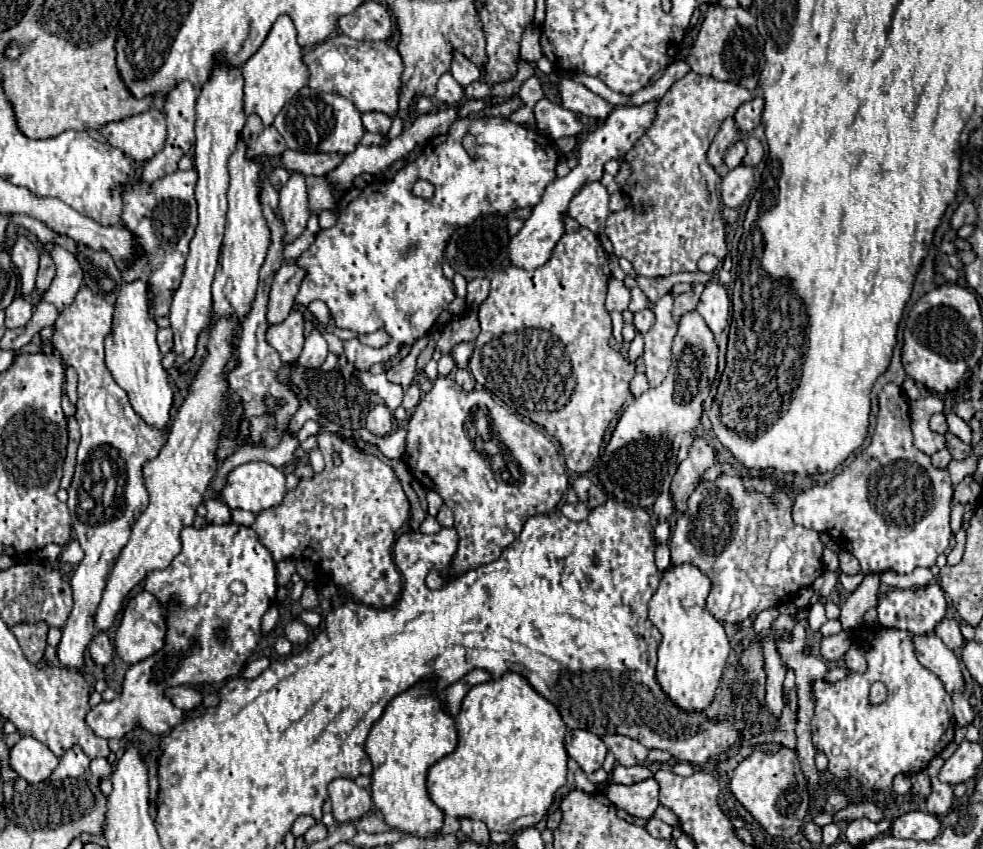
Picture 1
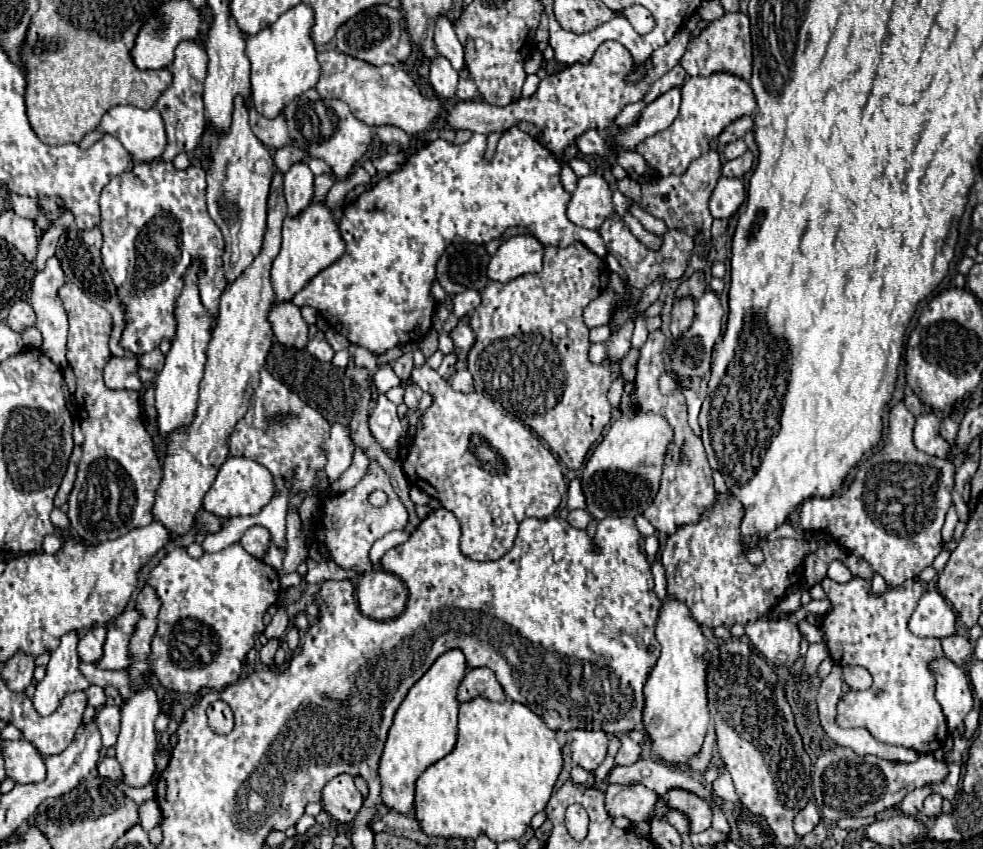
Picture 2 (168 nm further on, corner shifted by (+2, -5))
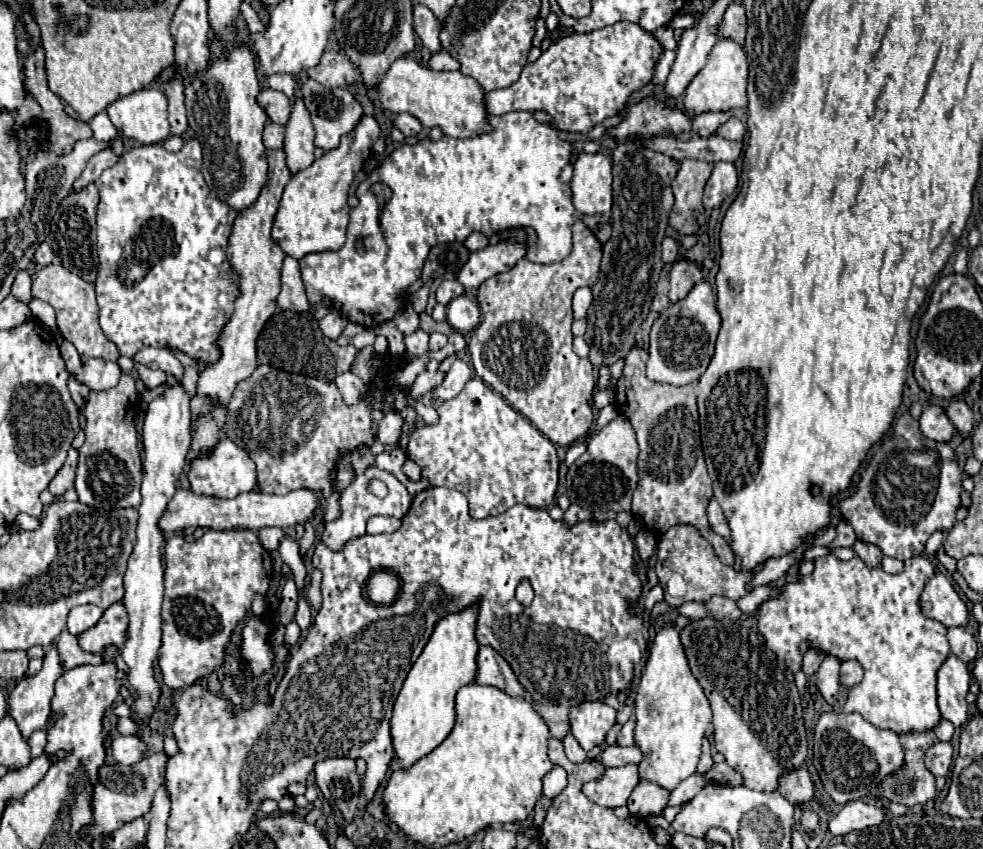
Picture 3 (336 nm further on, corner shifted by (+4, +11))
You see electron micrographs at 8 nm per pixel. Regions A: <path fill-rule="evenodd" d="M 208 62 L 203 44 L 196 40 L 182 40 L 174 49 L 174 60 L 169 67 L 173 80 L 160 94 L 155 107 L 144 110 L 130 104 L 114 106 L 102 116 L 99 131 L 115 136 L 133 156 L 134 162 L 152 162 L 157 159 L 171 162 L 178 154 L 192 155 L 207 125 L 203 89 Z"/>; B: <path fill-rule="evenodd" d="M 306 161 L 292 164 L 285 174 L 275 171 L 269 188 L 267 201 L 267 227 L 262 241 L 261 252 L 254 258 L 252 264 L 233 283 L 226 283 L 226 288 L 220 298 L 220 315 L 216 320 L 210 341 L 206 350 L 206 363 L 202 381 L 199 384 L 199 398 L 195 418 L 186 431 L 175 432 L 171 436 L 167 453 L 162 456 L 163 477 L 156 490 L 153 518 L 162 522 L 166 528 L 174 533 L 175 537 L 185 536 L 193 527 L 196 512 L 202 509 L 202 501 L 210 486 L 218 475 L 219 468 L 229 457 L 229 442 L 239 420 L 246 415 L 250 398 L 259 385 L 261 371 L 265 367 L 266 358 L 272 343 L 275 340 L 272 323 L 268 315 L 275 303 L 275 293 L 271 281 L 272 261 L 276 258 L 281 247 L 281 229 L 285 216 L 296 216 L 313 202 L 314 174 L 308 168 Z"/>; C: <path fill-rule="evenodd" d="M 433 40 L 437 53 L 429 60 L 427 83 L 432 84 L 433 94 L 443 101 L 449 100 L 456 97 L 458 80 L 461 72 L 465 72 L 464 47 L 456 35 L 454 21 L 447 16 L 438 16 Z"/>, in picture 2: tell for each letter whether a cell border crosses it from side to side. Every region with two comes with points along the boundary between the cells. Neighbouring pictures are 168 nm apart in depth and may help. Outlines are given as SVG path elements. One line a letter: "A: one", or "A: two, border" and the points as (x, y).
A: two, border (155, 107), (161, 116), (166, 135), (166, 147), (161, 153), (161, 158)
B: two, border (283, 175), (282, 189), (287, 214)
C: two, border (437, 53), (441, 53), (460, 72)

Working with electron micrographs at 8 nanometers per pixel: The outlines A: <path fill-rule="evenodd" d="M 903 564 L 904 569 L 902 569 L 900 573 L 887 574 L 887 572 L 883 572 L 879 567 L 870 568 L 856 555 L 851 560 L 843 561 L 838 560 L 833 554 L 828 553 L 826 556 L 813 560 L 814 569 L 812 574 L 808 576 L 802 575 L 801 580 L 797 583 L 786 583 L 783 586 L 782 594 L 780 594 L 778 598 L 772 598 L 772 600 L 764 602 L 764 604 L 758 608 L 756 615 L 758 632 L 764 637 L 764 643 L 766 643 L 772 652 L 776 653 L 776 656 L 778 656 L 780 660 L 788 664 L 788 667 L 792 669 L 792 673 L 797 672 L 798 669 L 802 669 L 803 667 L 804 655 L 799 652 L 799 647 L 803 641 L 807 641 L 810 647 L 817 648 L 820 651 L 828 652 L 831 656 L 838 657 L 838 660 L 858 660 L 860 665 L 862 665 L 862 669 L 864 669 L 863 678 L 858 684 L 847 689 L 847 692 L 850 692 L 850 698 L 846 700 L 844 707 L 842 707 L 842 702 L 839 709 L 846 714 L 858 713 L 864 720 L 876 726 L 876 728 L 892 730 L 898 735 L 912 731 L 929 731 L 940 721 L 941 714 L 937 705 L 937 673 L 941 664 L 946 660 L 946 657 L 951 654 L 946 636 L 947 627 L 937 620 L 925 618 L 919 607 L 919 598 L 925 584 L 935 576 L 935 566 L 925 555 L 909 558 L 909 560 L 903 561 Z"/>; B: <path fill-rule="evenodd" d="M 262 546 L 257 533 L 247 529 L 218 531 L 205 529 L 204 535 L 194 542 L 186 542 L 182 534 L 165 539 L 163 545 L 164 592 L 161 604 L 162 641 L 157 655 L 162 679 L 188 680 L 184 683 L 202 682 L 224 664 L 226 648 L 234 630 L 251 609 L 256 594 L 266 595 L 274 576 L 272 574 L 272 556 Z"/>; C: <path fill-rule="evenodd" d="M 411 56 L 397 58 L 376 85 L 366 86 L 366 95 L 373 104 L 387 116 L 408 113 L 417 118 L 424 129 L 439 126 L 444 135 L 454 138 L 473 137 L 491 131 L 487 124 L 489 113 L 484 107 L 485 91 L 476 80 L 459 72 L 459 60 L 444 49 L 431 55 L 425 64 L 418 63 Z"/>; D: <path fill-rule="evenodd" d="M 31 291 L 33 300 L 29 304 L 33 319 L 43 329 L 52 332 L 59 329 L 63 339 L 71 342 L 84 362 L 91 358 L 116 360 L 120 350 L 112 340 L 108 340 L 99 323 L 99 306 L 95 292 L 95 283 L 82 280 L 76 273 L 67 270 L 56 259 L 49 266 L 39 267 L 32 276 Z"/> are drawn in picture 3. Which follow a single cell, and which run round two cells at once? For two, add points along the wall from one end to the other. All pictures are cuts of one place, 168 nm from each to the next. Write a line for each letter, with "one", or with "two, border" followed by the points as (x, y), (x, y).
A: one
B: one
C: two, border (425, 63), (436, 70), (458, 71)
D: two, border (33, 298), (45, 301), (55, 311), (57, 328)

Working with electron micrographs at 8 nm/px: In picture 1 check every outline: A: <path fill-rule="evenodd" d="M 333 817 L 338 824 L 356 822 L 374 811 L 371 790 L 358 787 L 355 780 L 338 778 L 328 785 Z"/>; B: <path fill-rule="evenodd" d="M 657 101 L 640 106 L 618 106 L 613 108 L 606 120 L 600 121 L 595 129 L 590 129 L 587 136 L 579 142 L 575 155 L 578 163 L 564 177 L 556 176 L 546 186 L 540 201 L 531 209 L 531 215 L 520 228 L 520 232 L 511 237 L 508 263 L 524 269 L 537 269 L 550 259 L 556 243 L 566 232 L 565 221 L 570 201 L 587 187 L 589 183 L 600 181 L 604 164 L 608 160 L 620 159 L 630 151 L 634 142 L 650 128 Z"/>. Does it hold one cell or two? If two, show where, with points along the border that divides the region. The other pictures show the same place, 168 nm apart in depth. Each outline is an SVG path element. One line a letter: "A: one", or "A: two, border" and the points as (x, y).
A: one
B: one

